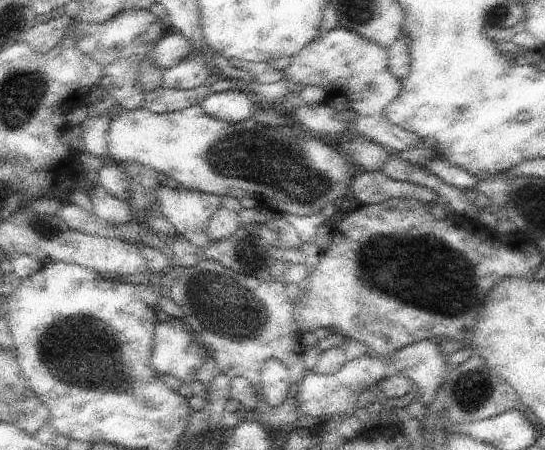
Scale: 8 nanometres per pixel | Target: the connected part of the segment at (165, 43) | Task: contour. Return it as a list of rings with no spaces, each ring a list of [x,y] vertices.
[[[168,29],[168,33],[154,45],[154,49],[148,55],[156,67],[166,71],[166,69],[174,67],[176,63],[180,63],[184,57],[188,57],[188,53],[190,53],[188,39],[184,39],[176,31]]]

